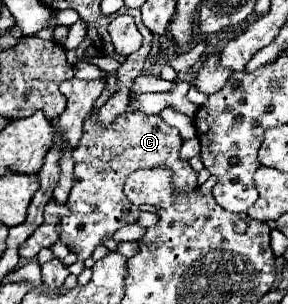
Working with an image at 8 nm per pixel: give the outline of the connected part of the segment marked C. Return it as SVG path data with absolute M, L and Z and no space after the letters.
M127 107L125 113L117 115L111 125L103 127L99 121L99 111L93 111L85 119L85 133L79 145L73 149L73 189L67 199L71 215L61 221L61 243L77 253L81 261L89 259L93 249L99 247L107 237L129 223L135 223L139 209L129 203L123 193L123 183L129 173L145 167L169 167L175 171L173 181L181 191L193 191L197 187L197 173L193 167L179 157L181 135L175 127L167 125L161 115L145 115L137 109Z

